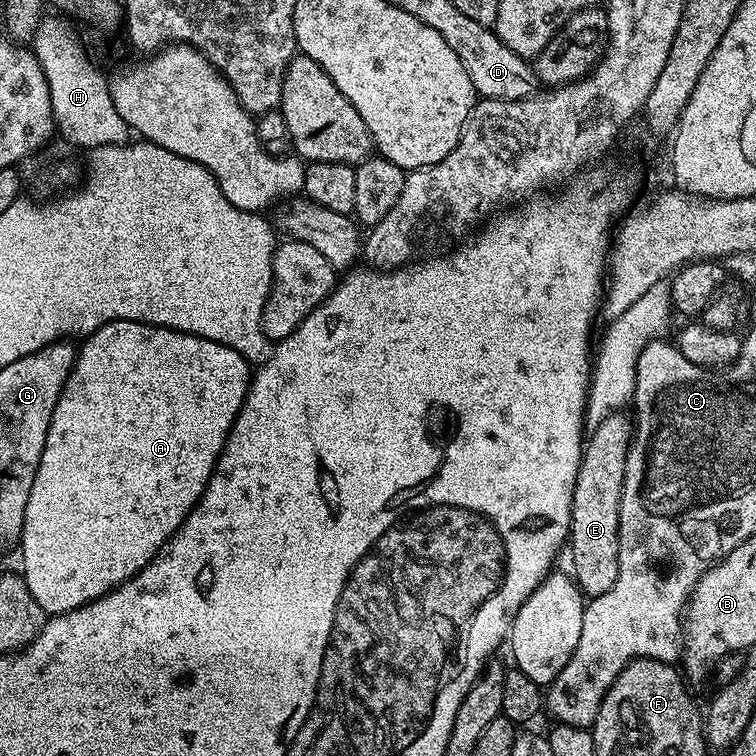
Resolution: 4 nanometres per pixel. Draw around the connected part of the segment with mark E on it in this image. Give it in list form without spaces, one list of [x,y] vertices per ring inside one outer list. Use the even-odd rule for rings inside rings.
[[[620,410],[611,412],[603,422],[595,425],[584,445],[578,474],[574,482],[572,513],[570,514],[566,544],[572,550],[572,561],[574,562],[574,570],[571,575],[580,587],[580,591],[588,598],[606,594],[606,590],[610,590],[610,586],[614,586],[614,578],[618,578],[618,546],[620,545],[618,510],[620,509],[620,495],[624,485],[624,463],[626,462],[630,439],[630,420],[629,417],[627,420],[623,414],[624,412]]]

